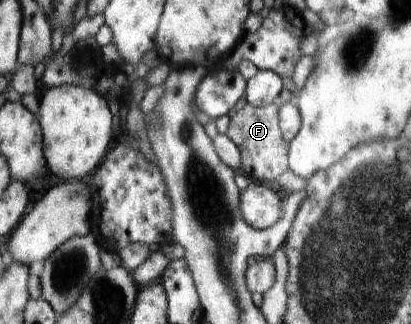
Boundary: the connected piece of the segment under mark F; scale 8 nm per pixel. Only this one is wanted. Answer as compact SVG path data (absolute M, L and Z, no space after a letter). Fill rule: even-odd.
M247 103L230 119L227 136L239 148L242 155L242 173L245 177L258 183L274 185L276 179L288 169L289 144L283 136L279 125L279 103L255 107Z

